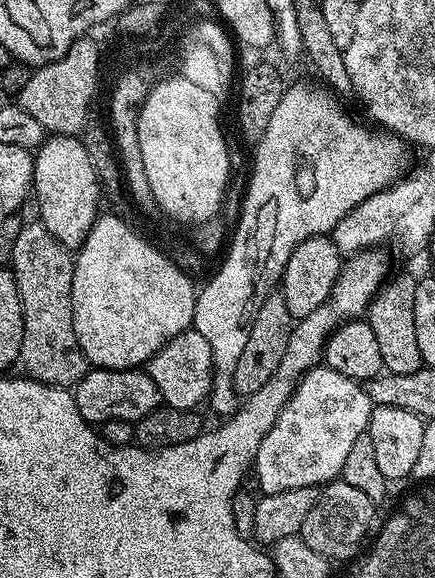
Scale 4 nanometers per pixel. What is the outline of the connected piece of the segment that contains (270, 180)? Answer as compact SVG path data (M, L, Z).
M290 84L279 99L267 122L267 131L263 131L263 139L255 143L253 174L245 189L245 202L241 205L241 218L237 221L233 242L217 274L205 286L200 286L197 294L192 328L207 339L213 360L213 386L209 389L207 405L217 413L225 413L221 415L232 415L237 410L239 395L233 386L235 363L239 363L239 355L243 355L255 311L259 311L263 299L280 282L287 259L291 259L291 251L307 239L329 235L353 208L388 188L406 172L406 142L388 131L360 125L329 89L317 85Z

